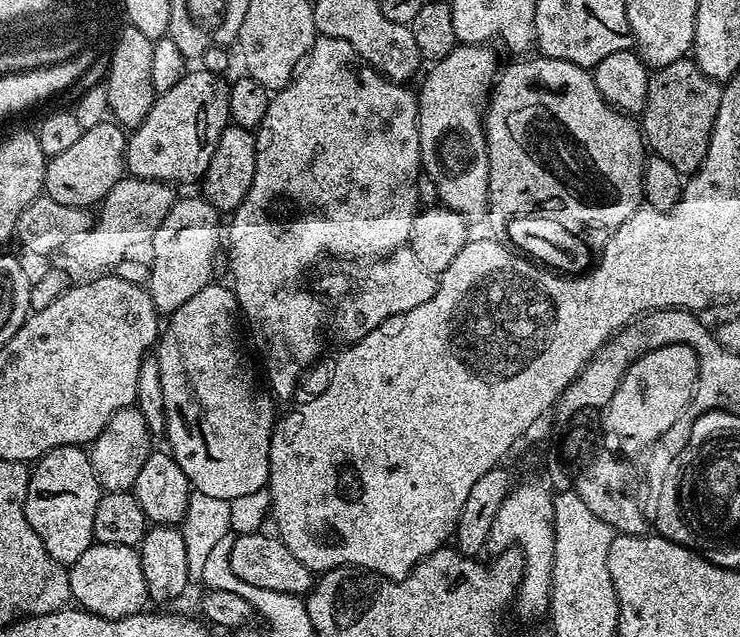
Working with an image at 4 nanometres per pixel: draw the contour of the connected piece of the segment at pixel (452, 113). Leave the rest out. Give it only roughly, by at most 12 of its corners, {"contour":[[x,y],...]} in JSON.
{"contour":[[457,43],[418,88],[421,169],[439,203],[488,210],[484,113],[498,75]]}

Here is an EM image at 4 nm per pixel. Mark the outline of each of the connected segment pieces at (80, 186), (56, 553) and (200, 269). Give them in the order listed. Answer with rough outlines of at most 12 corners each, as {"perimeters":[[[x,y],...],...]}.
{"perimeters":[[[111,119],[47,161],[44,192],[91,209],[125,175],[128,136]],[[83,447],[35,461],[26,522],[54,562],[94,543],[101,495]],[[177,199],[150,241],[146,287],[171,314],[213,283],[222,216]]]}

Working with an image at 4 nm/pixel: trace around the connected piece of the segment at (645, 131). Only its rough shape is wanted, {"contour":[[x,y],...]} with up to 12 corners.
{"contour":[[691,58],[648,78],[642,135],[681,174],[706,158],[723,93]]}

